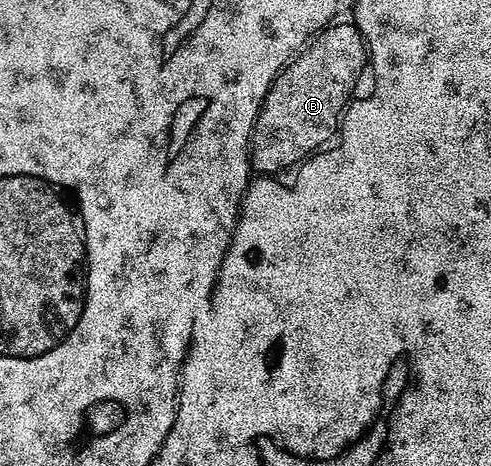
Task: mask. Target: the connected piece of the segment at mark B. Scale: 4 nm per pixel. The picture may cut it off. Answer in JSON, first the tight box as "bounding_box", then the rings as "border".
{"bounding_box":[250,23,367,175],"border":[[[338,23],[318,34],[282,70],[268,91],[258,120],[254,122],[250,151],[253,172],[258,175],[282,175],[278,173],[297,170],[326,147],[333,137],[335,140],[346,106],[355,96],[354,88],[367,69],[366,41],[356,25]]]}

